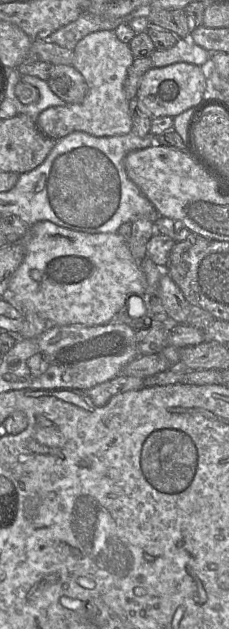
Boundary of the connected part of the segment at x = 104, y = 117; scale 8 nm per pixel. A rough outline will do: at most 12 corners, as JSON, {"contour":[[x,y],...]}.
{"contour":[[114,31],[75,46],[88,93],[35,121],[55,140],[74,131],[131,133],[124,83],[134,59]]}

